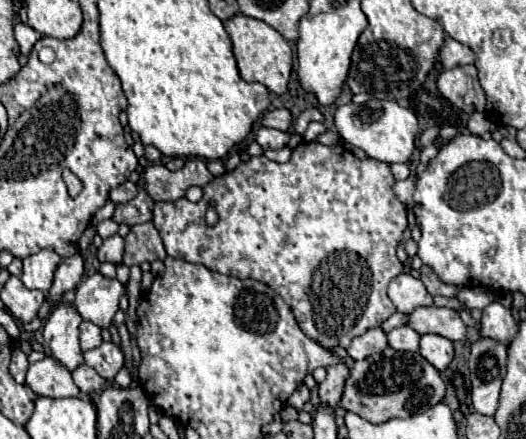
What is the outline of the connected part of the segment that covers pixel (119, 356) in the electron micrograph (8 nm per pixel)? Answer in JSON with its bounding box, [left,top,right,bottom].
[85,343,123,381]

